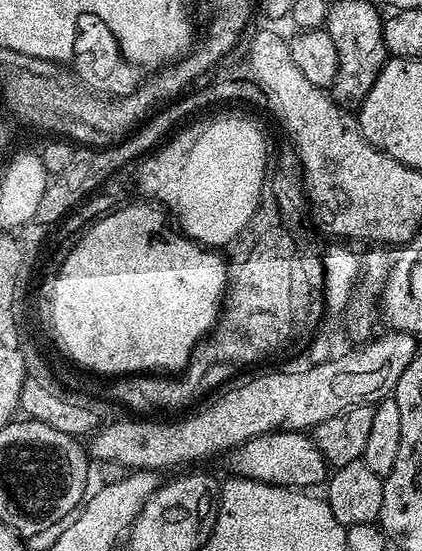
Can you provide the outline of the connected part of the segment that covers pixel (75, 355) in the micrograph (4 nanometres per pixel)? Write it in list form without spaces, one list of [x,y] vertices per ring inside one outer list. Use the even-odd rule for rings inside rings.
[[[151,204],[124,205],[94,223],[83,237],[70,247],[71,255],[65,260],[62,259],[59,285],[55,295],[55,323],[51,326],[59,327],[59,334],[62,334],[63,341],[68,346],[65,354],[78,367],[99,376],[122,376],[140,372],[179,372],[191,359],[191,351],[195,349],[195,345],[207,337],[215,327],[215,321],[219,319],[219,311],[223,305],[223,294],[227,290],[229,281],[224,255],[200,245],[178,229],[170,230],[167,227],[166,216],[168,217],[162,209]]]

